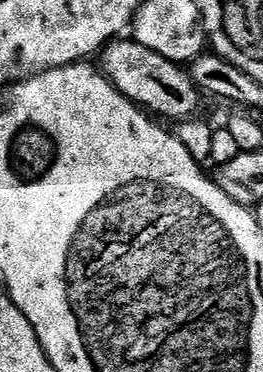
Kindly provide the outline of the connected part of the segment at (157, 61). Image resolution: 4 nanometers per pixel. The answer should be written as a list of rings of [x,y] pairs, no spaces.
[[[117,38],[111,44],[104,45],[99,60],[99,67],[108,81],[127,100],[131,100],[141,109],[157,117],[165,116],[168,120],[176,120],[175,122],[183,122],[197,115],[196,107],[202,101],[202,93],[191,75],[181,65],[162,58],[162,54],[146,50],[146,46],[142,46],[134,38]]]

